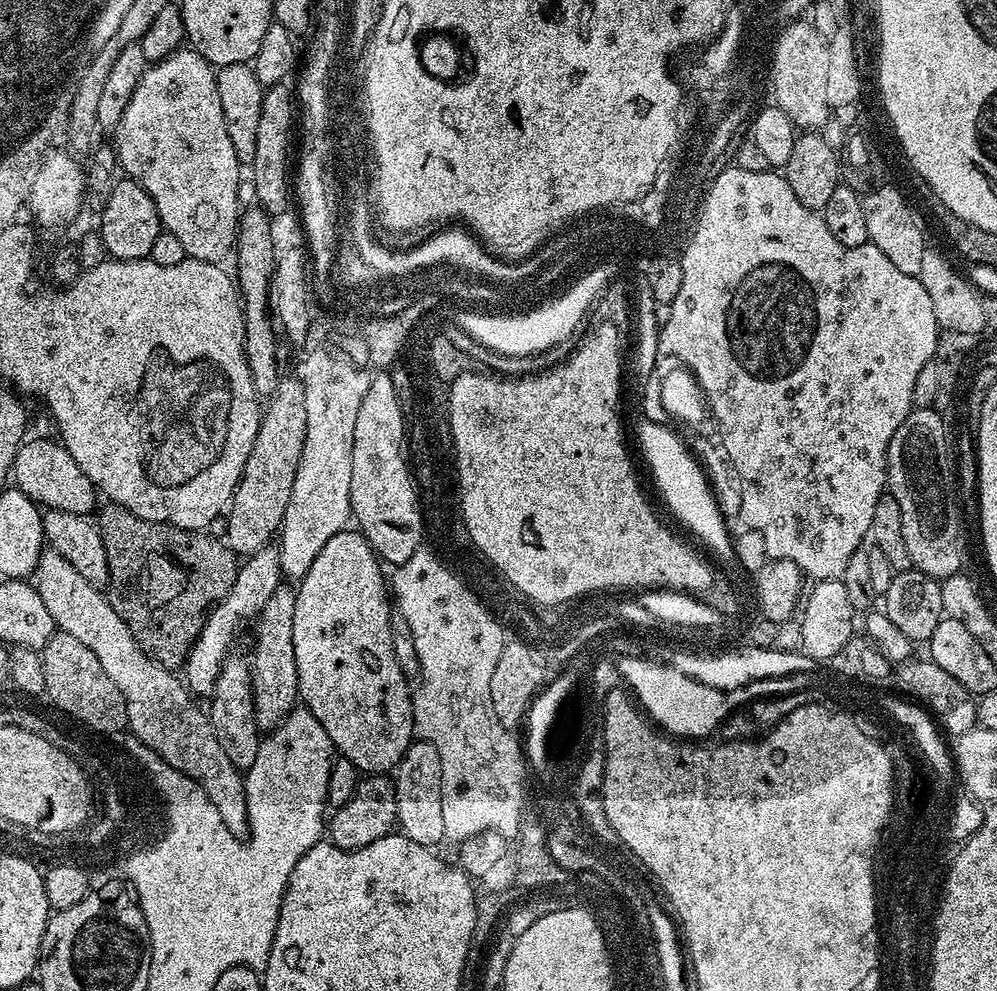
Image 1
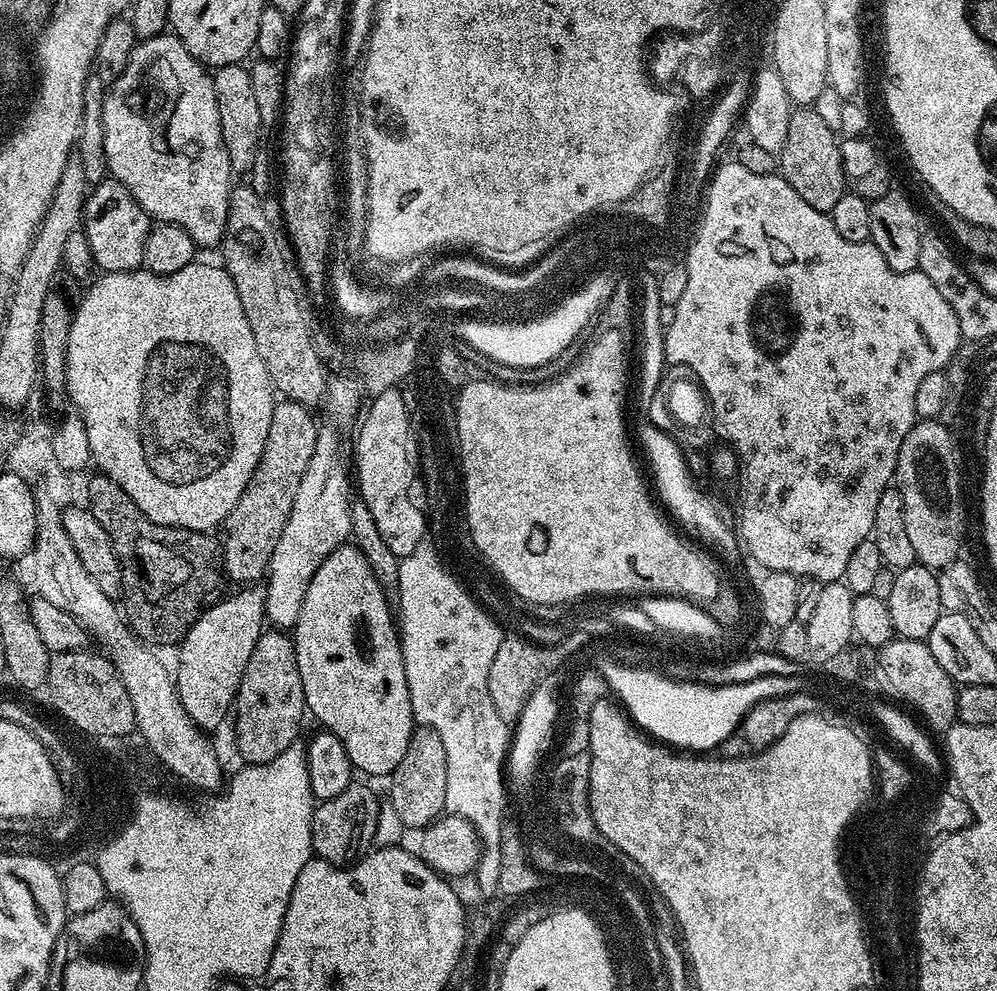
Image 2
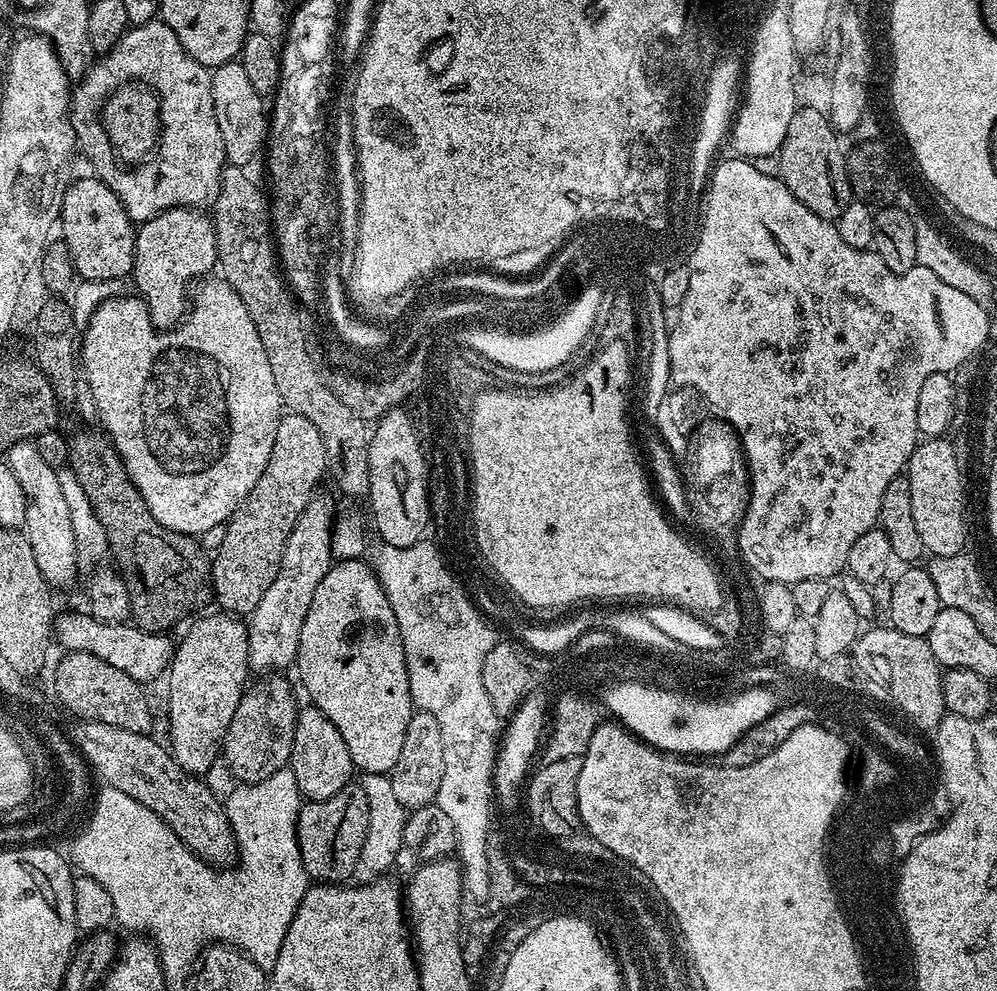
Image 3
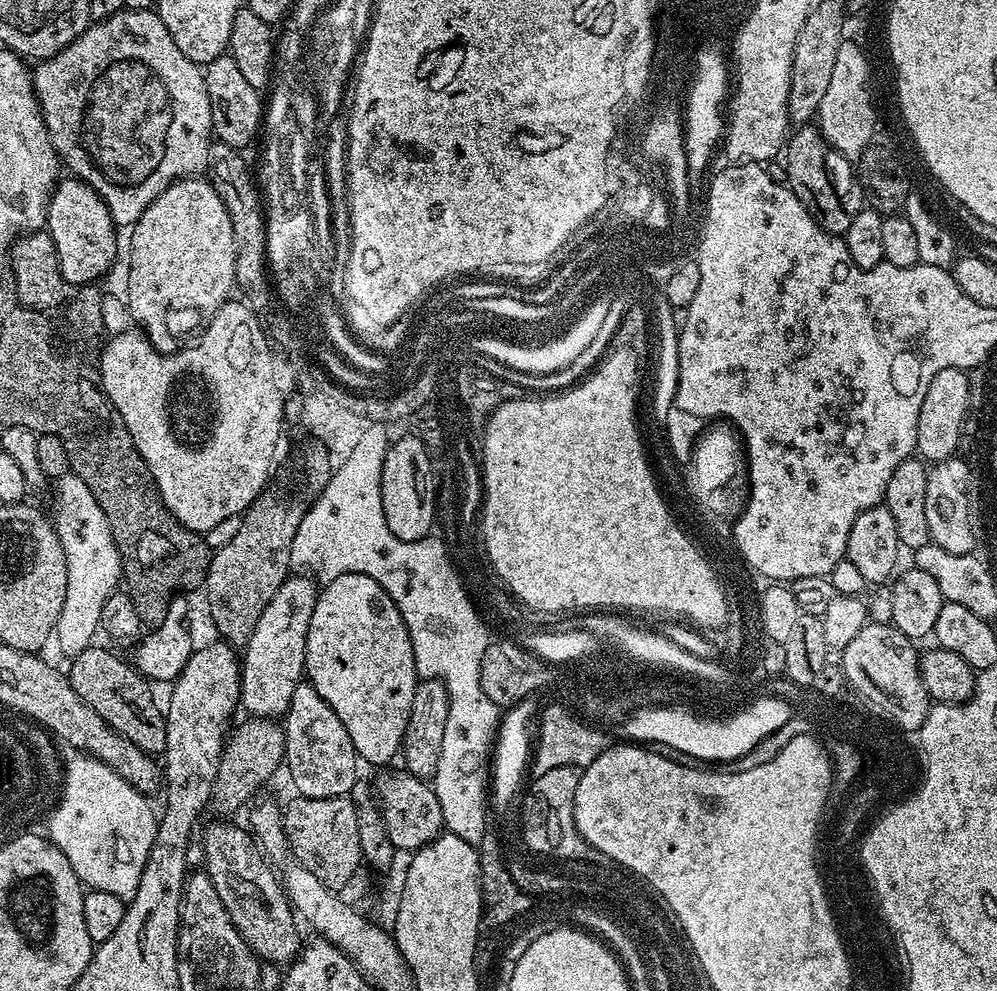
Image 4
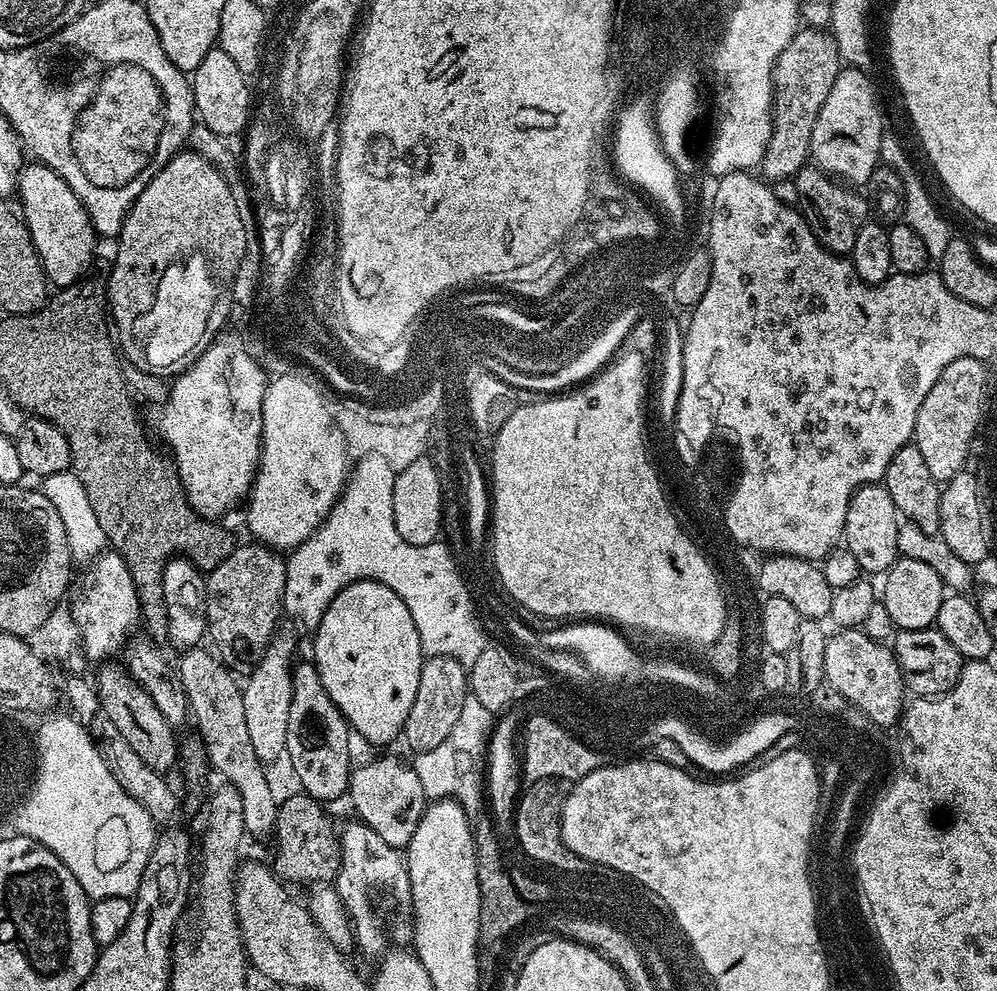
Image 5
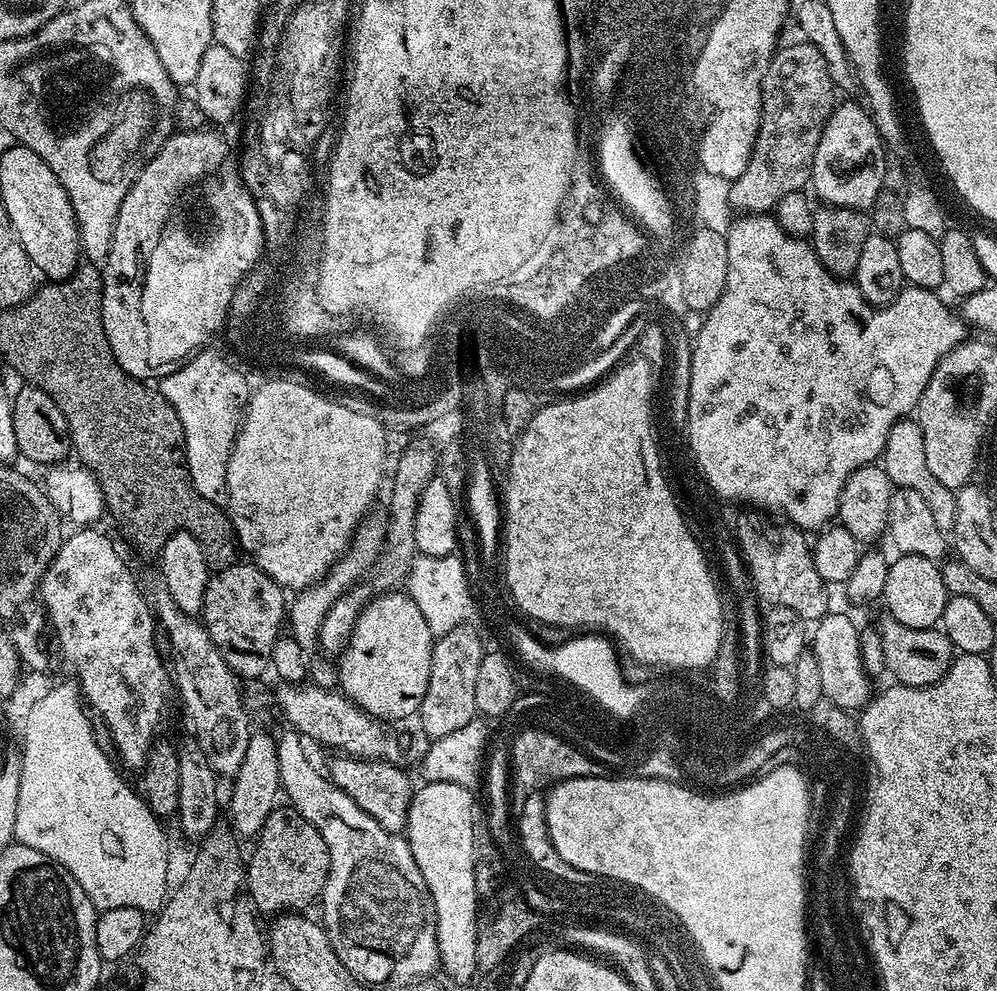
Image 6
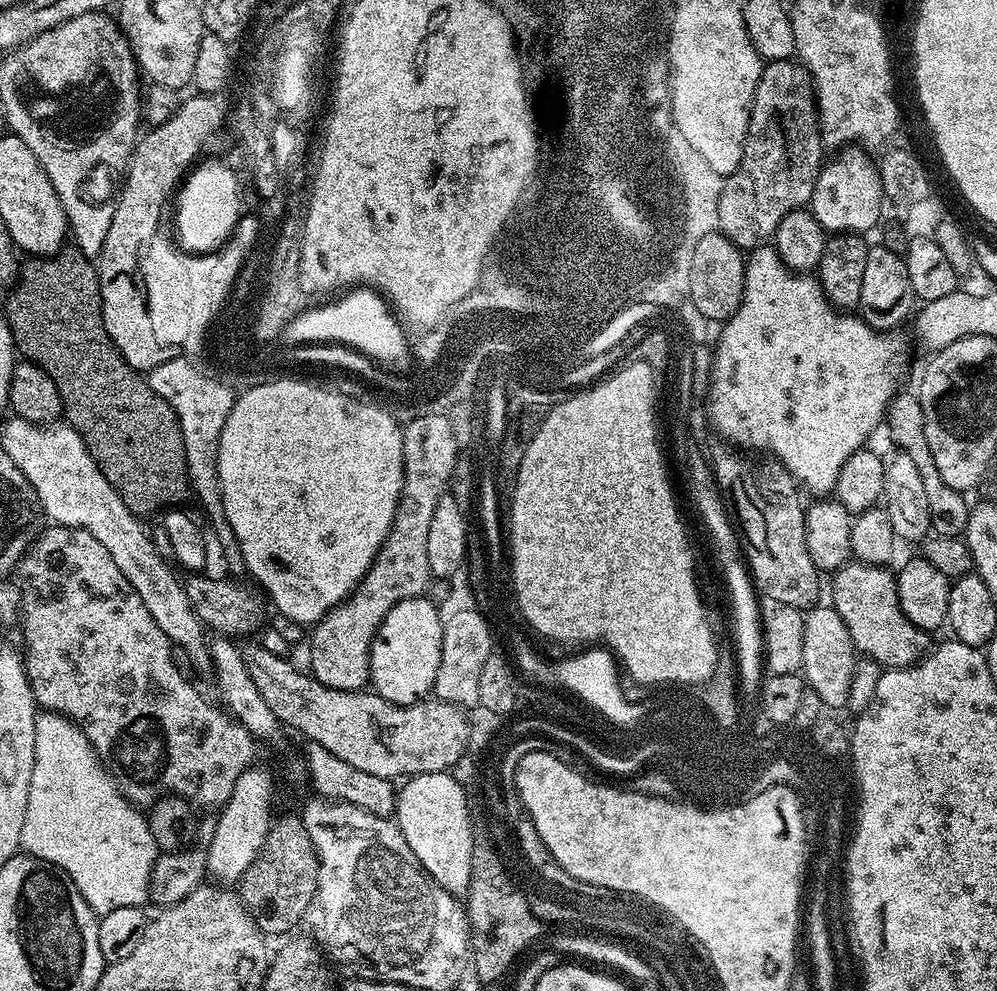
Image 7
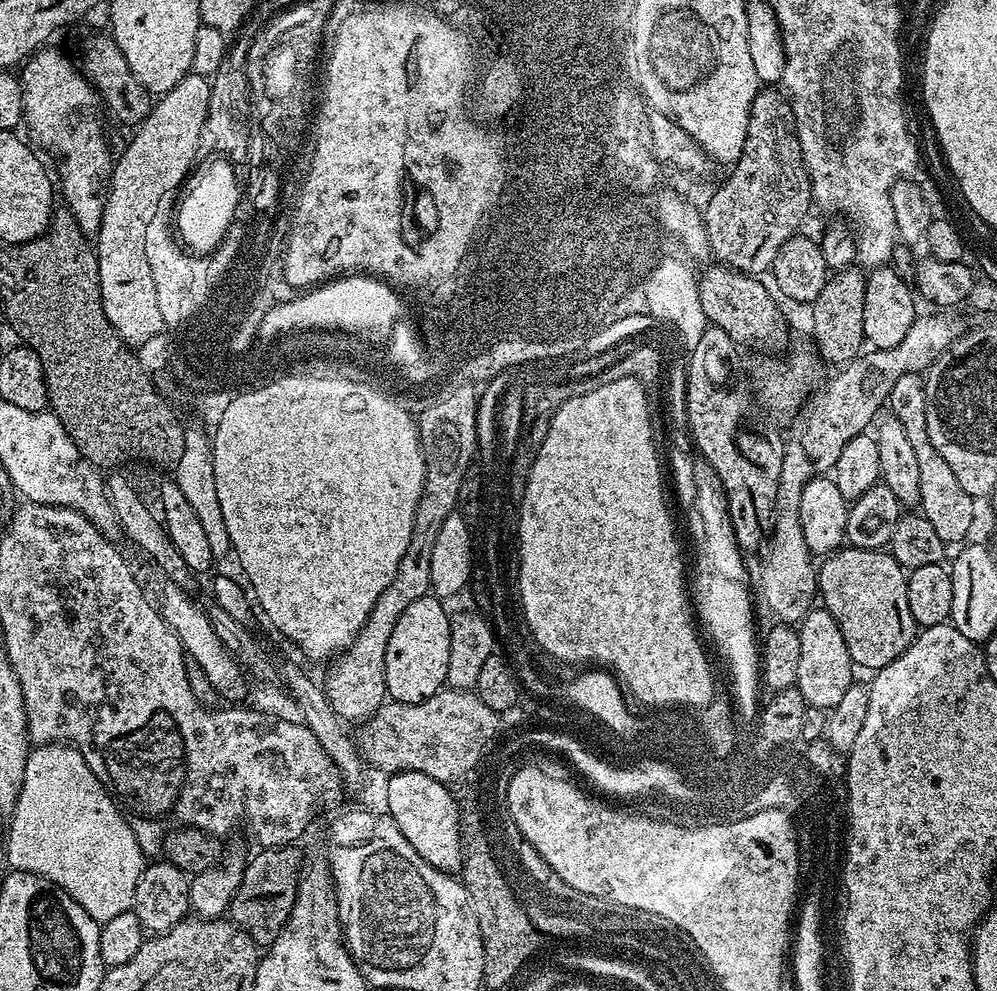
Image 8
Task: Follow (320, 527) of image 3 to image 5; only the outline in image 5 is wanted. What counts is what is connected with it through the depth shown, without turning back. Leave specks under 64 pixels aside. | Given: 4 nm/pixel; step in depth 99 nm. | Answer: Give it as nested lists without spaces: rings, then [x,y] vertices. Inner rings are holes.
[[[284,630],[277,631],[268,644],[266,654],[256,663],[256,669],[247,673],[248,685],[243,685],[244,705],[246,706],[246,726],[254,754],[260,763],[271,766],[286,752],[286,730],[290,726],[290,702],[292,701],[292,670],[296,656],[296,640]]]

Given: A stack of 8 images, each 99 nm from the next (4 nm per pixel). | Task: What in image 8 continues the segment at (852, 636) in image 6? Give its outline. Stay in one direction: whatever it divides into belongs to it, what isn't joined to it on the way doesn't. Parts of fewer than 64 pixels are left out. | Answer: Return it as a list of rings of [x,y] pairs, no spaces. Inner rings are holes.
[[[813,606],[808,609],[804,619],[799,621],[798,631],[800,637],[796,687],[817,708],[827,710],[838,706],[838,701],[845,696],[846,690],[850,690],[854,682],[854,665],[850,650],[846,650],[842,630],[838,630],[838,622],[834,622],[834,614],[830,614],[822,606]]]

